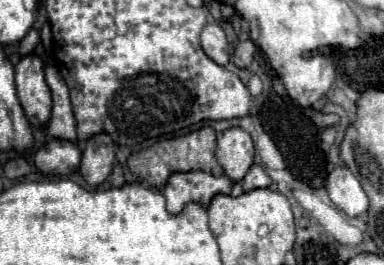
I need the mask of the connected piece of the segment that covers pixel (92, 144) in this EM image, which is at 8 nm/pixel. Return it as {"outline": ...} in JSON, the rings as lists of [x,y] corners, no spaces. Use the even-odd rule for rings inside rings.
{"outline":[[[98,133],[96,137],[90,137],[82,149],[82,163],[80,173],[86,179],[88,185],[96,187],[108,179],[112,173],[112,167],[116,163],[114,157],[114,141],[108,137],[108,133]]]}

